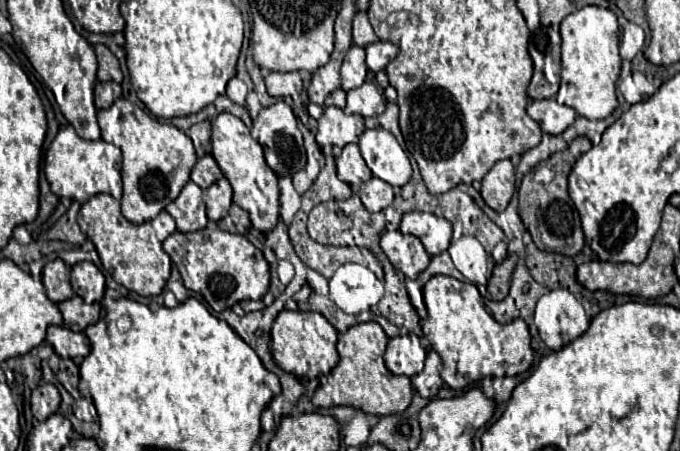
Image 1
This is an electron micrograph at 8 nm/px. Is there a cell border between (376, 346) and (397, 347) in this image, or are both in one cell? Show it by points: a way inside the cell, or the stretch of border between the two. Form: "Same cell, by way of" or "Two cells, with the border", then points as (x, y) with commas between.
Two cells, with the border (389, 339), (386, 348), (386, 353), (384, 354), (384, 360), (386, 362), (388, 370), (390, 370), (392, 374), (411, 377)

